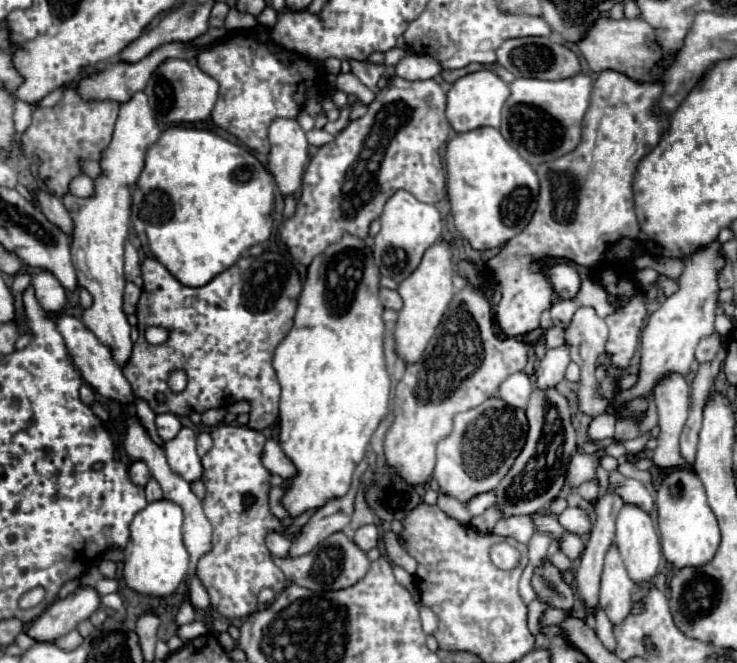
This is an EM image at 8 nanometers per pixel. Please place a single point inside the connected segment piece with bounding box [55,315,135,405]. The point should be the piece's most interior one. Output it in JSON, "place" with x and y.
{"place":[94,361]}

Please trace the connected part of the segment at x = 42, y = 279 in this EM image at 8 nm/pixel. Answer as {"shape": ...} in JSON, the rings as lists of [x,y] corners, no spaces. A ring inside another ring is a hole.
{"shape":[[[39,271],[33,275],[33,287],[35,287],[35,295],[37,301],[41,303],[41,307],[49,313],[61,313],[63,305],[65,305],[65,289],[61,287],[59,279],[51,273],[51,271]]]}

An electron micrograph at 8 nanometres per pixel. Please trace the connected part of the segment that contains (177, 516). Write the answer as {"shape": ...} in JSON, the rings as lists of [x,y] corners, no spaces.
{"shape":[[[161,499],[157,503],[149,503],[143,511],[139,511],[131,523],[131,537],[125,547],[125,567],[123,579],[129,589],[141,595],[167,597],[175,593],[175,589],[185,581],[189,567],[189,553],[183,545],[181,537],[183,513],[175,503]]]}

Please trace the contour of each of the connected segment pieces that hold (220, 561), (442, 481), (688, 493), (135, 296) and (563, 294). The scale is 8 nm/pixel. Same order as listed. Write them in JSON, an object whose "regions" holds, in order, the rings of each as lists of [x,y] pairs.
{"regions":[[[[223,423],[211,429],[211,439],[213,447],[201,459],[201,481],[207,487],[203,511],[213,525],[213,549],[199,559],[197,577],[211,597],[213,611],[227,619],[239,619],[257,611],[257,593],[263,587],[283,589],[287,585],[283,571],[271,561],[265,547],[265,533],[273,529],[283,533],[283,527],[271,515],[267,503],[271,473],[261,463],[265,435],[249,427]]],[[[491,397],[481,403],[481,407],[455,415],[453,431],[439,441],[433,477],[437,479],[441,491],[467,503],[469,495],[491,491],[499,485],[521,453],[527,433],[529,423],[525,411],[507,405],[499,397]]],[[[689,471],[669,473],[657,491],[657,511],[663,555],[675,569],[701,567],[713,559],[721,543],[721,531],[707,503],[705,487],[695,473]]],[[[127,283],[127,287],[125,287],[125,313],[127,315],[135,313],[139,297],[141,297],[141,289],[137,285],[133,285],[133,283]]],[[[555,263],[545,273],[559,299],[575,299],[577,297],[579,289],[581,289],[581,277],[579,277],[579,271],[575,269],[575,265]]]]}

